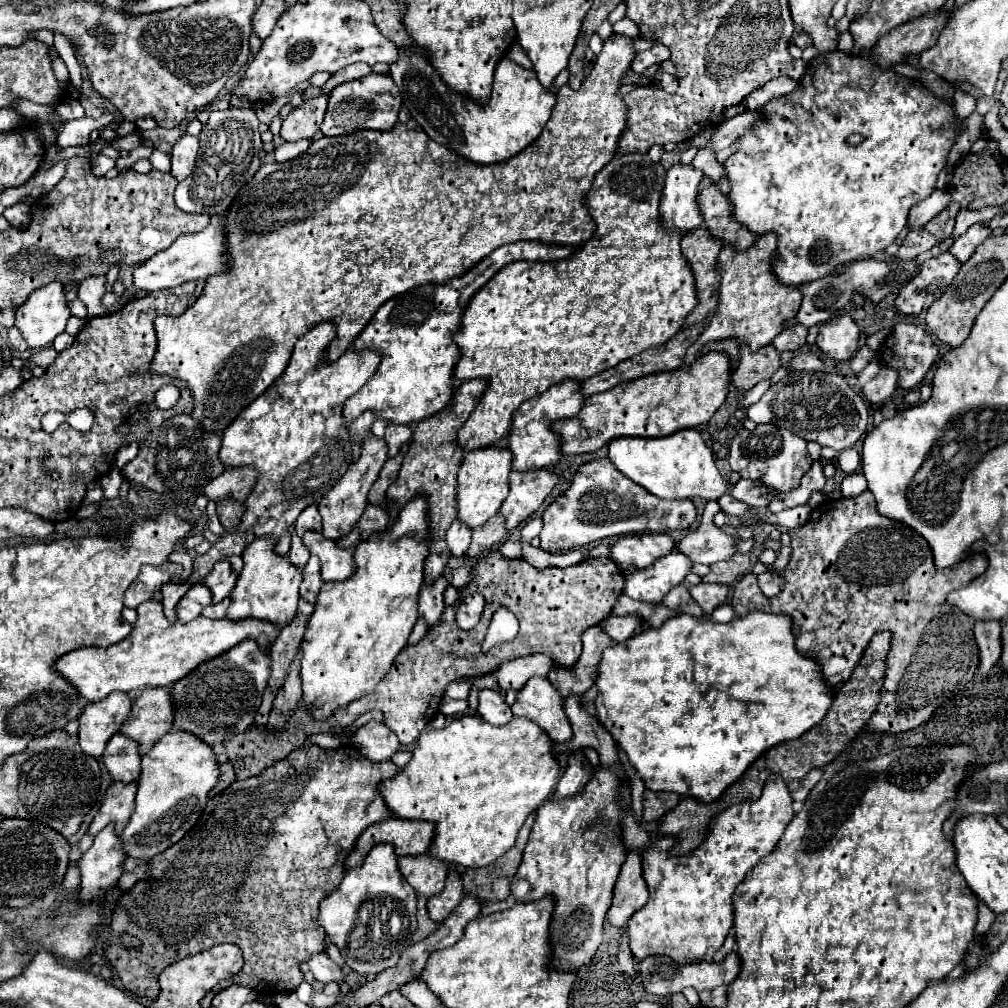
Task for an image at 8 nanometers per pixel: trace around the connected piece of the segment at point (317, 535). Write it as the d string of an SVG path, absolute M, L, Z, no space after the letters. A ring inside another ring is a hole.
M309 530L303 536L303 544L309 552L321 558L321 576L325 582L329 580L347 580L355 572L353 552L355 548L339 548L333 540L321 536L321 532Z

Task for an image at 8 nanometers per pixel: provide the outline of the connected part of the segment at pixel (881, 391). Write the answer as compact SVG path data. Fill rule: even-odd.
M883 366L881 372L863 386L863 396L871 404L883 404L897 390L897 370Z

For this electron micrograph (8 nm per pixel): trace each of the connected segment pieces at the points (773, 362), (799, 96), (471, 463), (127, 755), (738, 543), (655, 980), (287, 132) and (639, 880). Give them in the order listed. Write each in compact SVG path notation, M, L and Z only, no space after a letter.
M741 344L741 358L733 374L733 386L737 390L751 390L757 382L771 378L779 366L781 356L773 346L765 346L757 352L751 352L747 344Z
M841 50L819 54L809 64L809 68L807 68L807 72L805 72L805 76L801 78L799 84L801 86L795 92L791 92L787 96L781 96L777 100L771 100L769 104L761 106L767 122L759 124L757 128L749 130L745 136L741 136L737 140L739 152L731 154L723 164L727 176L729 176L729 182L731 182L729 198L733 202L733 218L741 224L747 224L749 230L755 232L755 234L775 232L779 236L779 244L777 244L779 260L775 260L773 272L783 284L789 284L789 286L801 286L805 282L825 278L827 274L831 274L835 270L837 264L847 264L847 262L853 262L853 260L859 260L859 258L871 258L877 252L885 250L889 244L893 244L897 234L907 224L907 214L909 214L911 206L915 206L919 200L925 200L933 194L937 176L943 170L943 166L947 164L949 150L953 148L955 138L959 134L957 132L957 122L961 120L957 116L953 104L949 104L943 98L937 98L921 82L899 76L893 70L881 72L879 68L873 68L873 64L869 64L869 58L849 56Z
M481 448L465 454L465 460L459 468L457 478L457 498L459 498L459 520L469 524L469 528L477 528L485 524L491 516L495 516L509 494L509 472L511 472L513 454L507 448Z
M121 732L113 736L113 740L109 740L105 754L103 754L103 762L107 770L111 772L113 780L121 780L127 784L141 776L139 746L135 740L131 740L129 736Z
M707 502L699 528L689 532L685 538L681 538L677 542L677 546L675 546L677 552L685 554L691 562L711 566L719 560L729 560L737 550L749 552L755 546L754 538L743 542L743 540L735 540L733 536L721 532L713 524L713 518L715 518L717 512L719 512L719 504Z
M729 952L722 962L693 962L693 964L677 964L671 958L663 956L651 956L639 962L639 974L643 980L643 986L653 996L671 996L673 992L681 992L683 988L691 986L697 992L701 990L713 990L721 984L731 984L739 974L739 956L737 952Z
M319 96L303 102L299 108L291 110L291 114L281 124L281 138L285 142L299 142L305 138L313 138L319 130L323 116L327 110L327 96Z
M629 852L625 864L621 866L615 890L613 890L613 902L607 910L607 920L623 928L627 920L647 902L647 882L643 878L643 852Z

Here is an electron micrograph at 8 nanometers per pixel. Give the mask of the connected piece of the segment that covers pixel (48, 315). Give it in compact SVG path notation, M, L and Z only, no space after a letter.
M61 282L45 284L33 290L17 308L15 326L21 330L29 348L45 348L55 340L55 336L65 332L71 314L63 288Z

